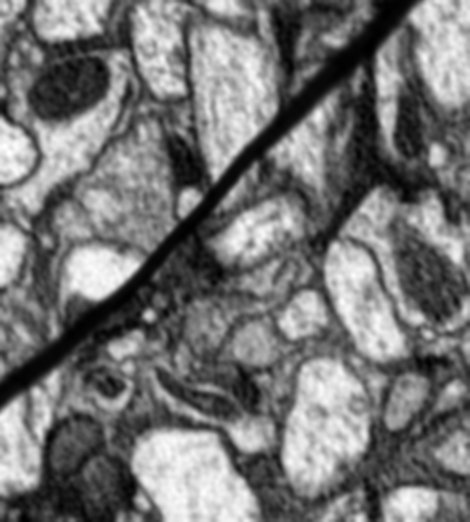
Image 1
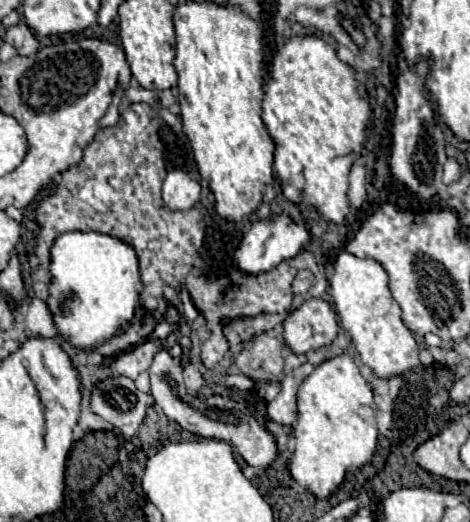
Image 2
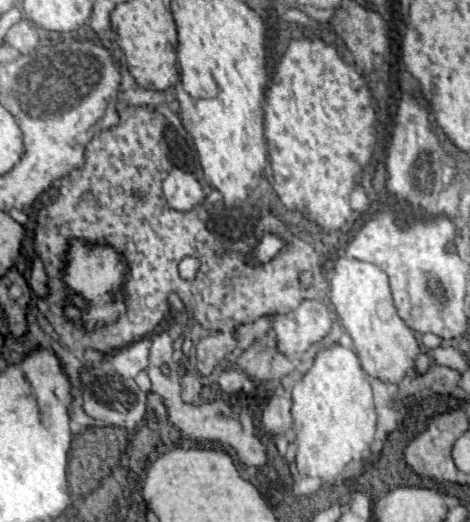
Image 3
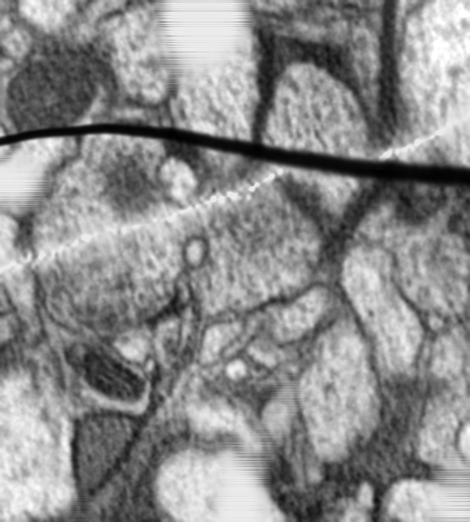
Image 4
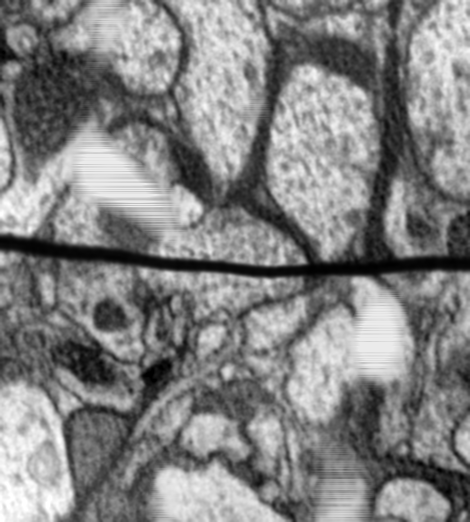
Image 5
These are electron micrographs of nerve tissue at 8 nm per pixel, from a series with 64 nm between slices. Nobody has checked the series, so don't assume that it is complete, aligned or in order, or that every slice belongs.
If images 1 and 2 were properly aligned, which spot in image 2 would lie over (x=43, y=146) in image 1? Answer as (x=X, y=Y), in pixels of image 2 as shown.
(x=34, y=136)

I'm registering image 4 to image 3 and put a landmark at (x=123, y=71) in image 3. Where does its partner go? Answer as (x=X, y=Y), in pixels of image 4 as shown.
(x=116, y=85)

